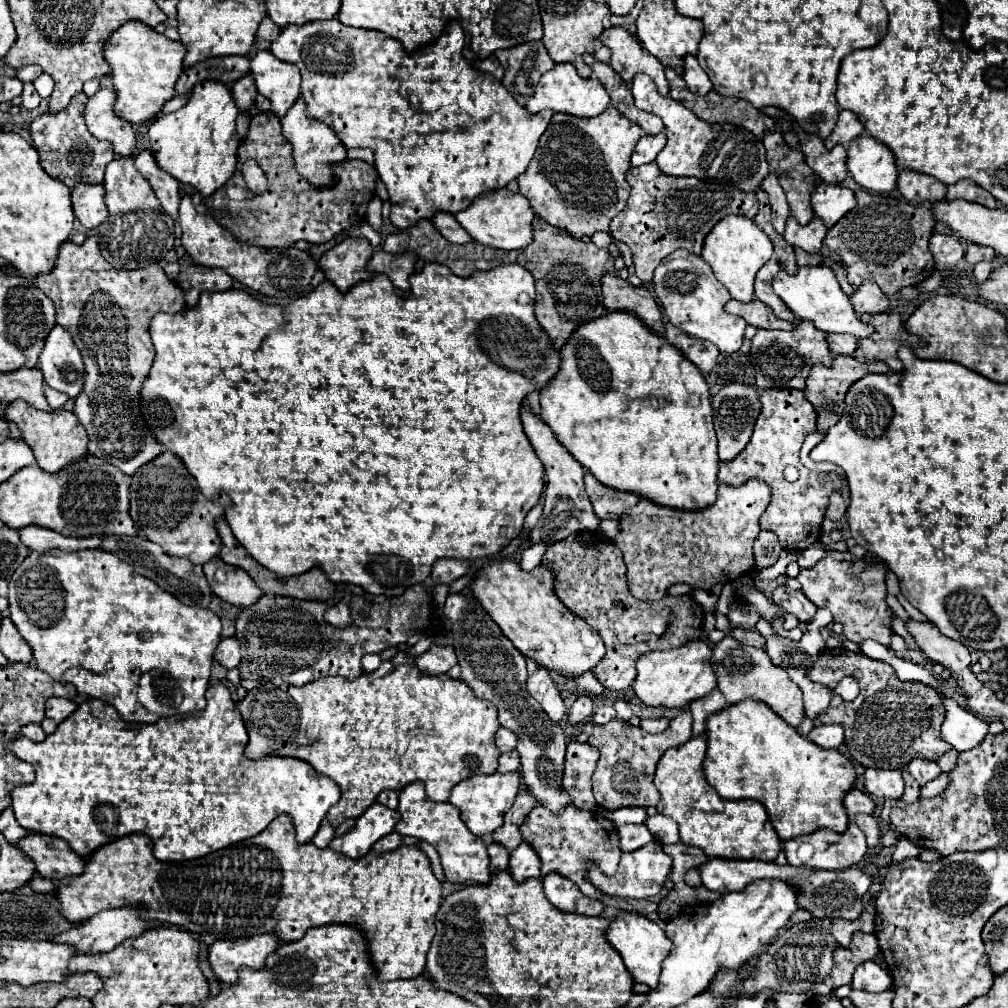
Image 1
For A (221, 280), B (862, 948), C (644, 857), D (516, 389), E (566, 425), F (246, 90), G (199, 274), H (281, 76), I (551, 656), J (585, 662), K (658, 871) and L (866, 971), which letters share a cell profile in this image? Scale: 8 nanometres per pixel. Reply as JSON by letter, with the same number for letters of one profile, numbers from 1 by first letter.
{"A":1,"B":2,"C":3,"D":4,"E":5,"F":6,"G":1,"H":7,"I":8,"J":8,"K":3,"L":9}

